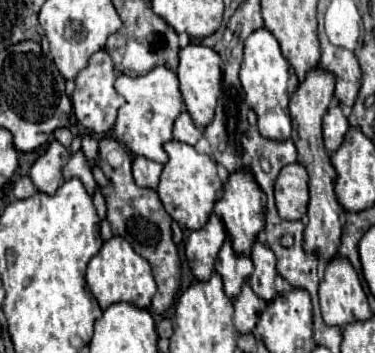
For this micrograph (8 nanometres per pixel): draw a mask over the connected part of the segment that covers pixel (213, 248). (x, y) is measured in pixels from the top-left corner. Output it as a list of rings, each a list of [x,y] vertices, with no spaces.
[[[216,213],[208,217],[208,223],[188,235],[186,241],[186,261],[192,267],[198,281],[210,279],[216,255],[226,239],[224,223]]]

